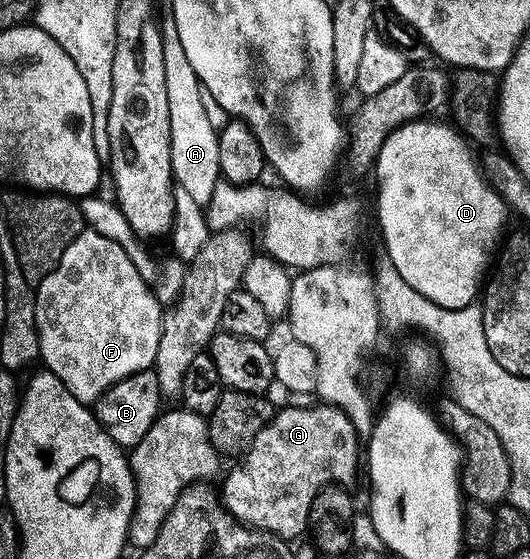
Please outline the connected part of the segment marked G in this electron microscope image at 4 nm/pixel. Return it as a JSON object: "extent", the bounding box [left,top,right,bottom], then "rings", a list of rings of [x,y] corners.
{"extent":[222,405,362,541],"rings":[[[317,405],[318,407],[288,407],[277,410],[276,416],[269,421],[262,429],[262,433],[258,433],[258,437],[254,437],[252,442],[252,450],[243,456],[242,461],[228,475],[228,480],[224,483],[224,491],[222,487],[222,503],[229,515],[233,518],[243,521],[247,526],[261,531],[271,531],[273,535],[280,536],[285,541],[292,541],[295,535],[305,534],[306,528],[309,526],[308,514],[312,511],[312,502],[322,488],[329,485],[348,485],[351,479],[356,475],[356,466],[362,463],[362,439],[356,434],[355,427],[350,421],[350,417],[337,407],[327,405]]]}

